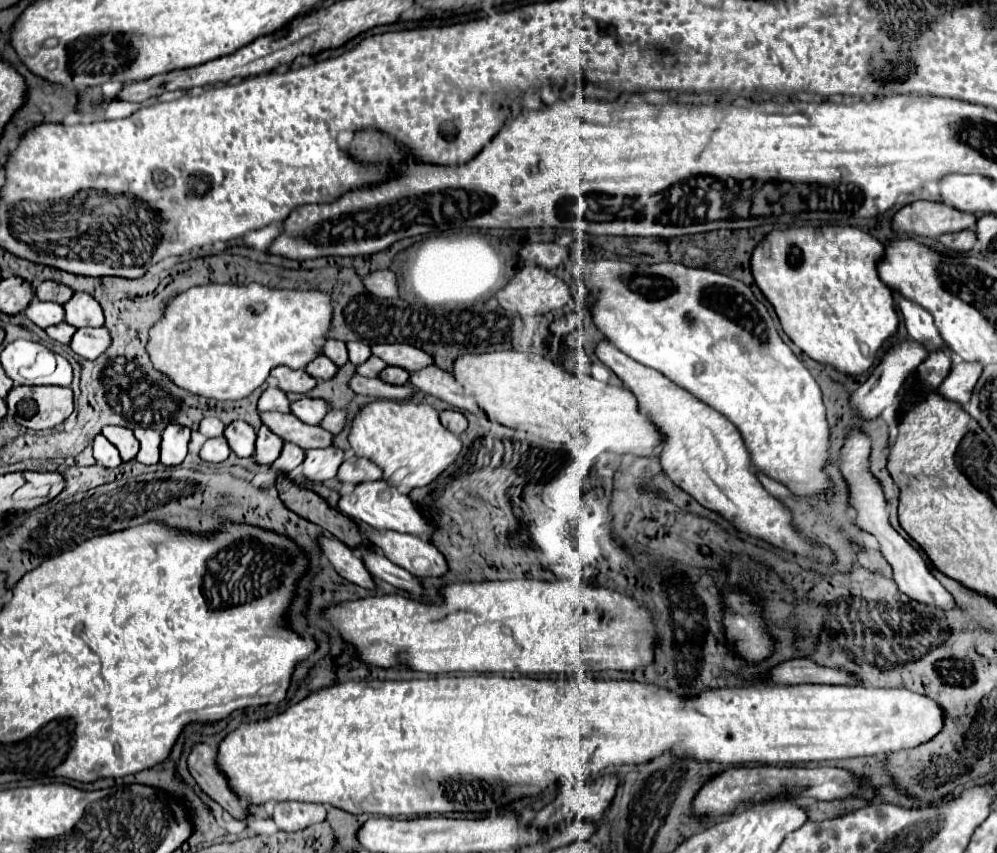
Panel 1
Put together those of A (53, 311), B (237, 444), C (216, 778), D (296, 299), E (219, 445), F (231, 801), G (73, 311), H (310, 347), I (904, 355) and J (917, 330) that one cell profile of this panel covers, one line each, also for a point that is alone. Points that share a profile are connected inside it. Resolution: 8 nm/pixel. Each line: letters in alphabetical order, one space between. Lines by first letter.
A
B
C F
D H
E
G
I
J

